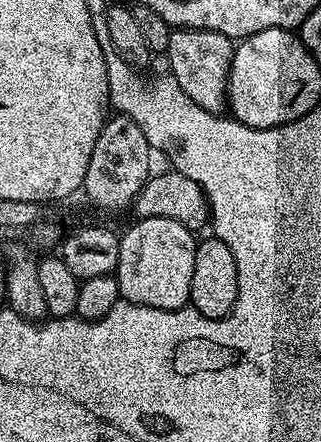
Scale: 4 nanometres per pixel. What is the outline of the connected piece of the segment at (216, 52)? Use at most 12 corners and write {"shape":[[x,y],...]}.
{"shape":[[172,29],[170,77],[218,114],[236,43],[221,32]]}

